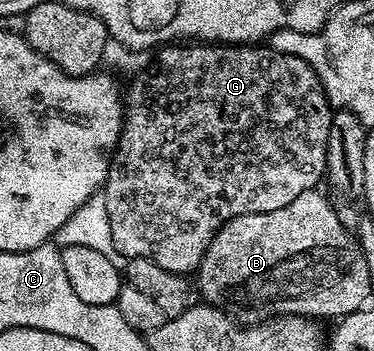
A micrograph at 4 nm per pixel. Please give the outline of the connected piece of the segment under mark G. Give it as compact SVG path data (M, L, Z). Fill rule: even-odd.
M192 42L187 46L161 47L150 65L135 73L133 80L136 81L126 88L126 99L123 101L124 125L120 127L120 141L116 143L116 150L112 153L112 165L108 167L108 179L104 181L102 189L106 211L110 216L114 246L124 256L150 258L150 262L158 262L162 270L181 274L195 273L214 234L225 222L246 214L282 210L282 206L290 206L290 202L294 202L298 194L313 191L319 185L316 183L325 179L326 142L330 138L334 108L328 103L328 95L324 92L319 74L302 58L276 52L270 46Z

